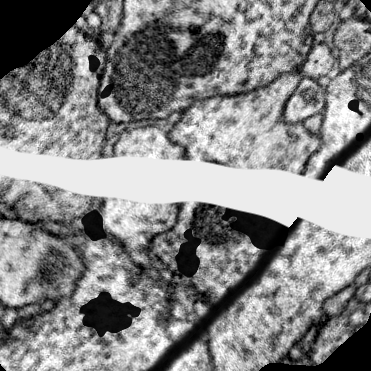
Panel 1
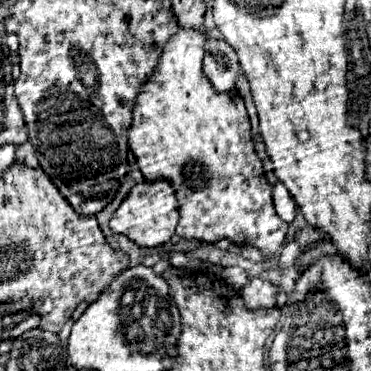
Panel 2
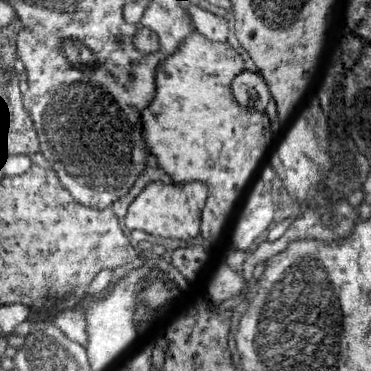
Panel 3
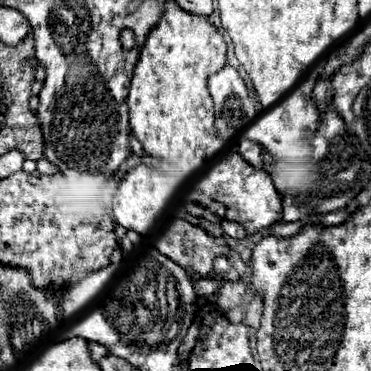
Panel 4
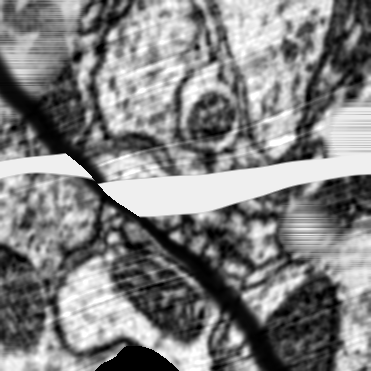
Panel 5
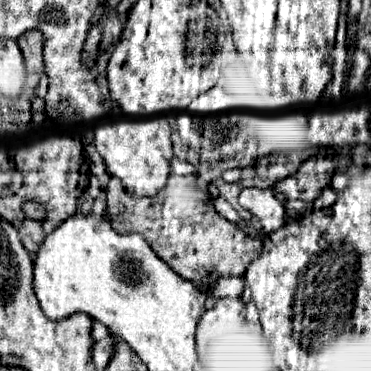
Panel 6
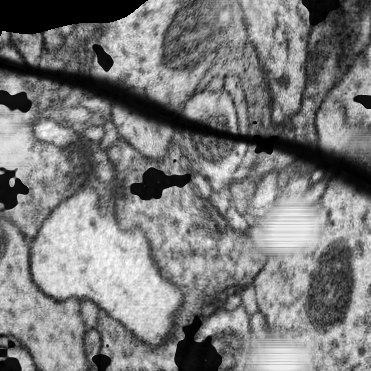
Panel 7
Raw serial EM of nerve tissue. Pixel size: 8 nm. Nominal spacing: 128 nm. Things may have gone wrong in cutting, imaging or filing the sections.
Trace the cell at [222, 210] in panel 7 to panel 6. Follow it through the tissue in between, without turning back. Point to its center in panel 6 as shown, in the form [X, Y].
[223, 207]

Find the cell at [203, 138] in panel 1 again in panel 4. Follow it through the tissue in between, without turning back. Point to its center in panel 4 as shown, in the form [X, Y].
[171, 111]

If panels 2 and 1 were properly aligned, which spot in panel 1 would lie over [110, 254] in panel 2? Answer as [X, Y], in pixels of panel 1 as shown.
[98, 153]

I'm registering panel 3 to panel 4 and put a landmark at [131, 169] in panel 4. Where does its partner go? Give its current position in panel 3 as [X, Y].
[139, 169]

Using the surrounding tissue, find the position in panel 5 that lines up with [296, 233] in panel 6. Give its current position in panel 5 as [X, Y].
[274, 284]

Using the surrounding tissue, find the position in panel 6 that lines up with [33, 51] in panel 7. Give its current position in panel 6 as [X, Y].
[41, 54]

